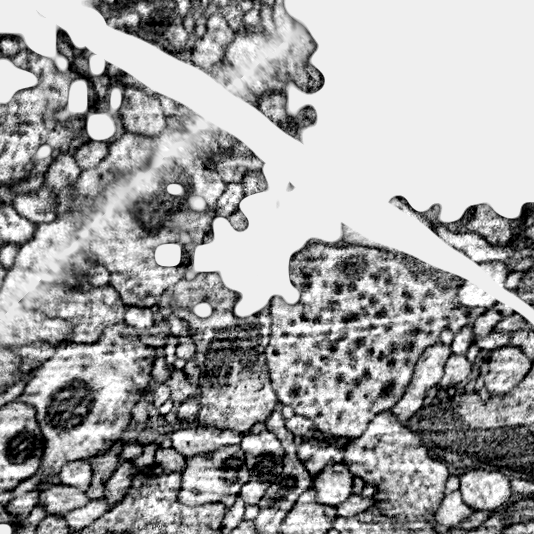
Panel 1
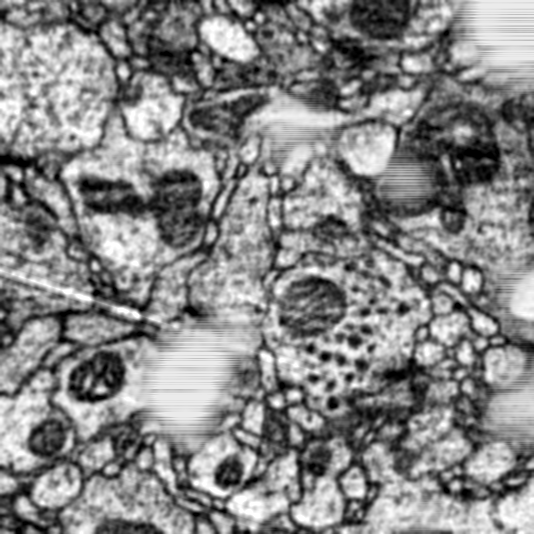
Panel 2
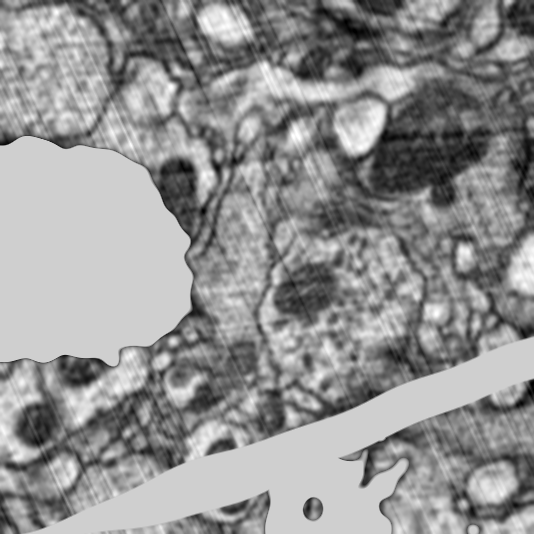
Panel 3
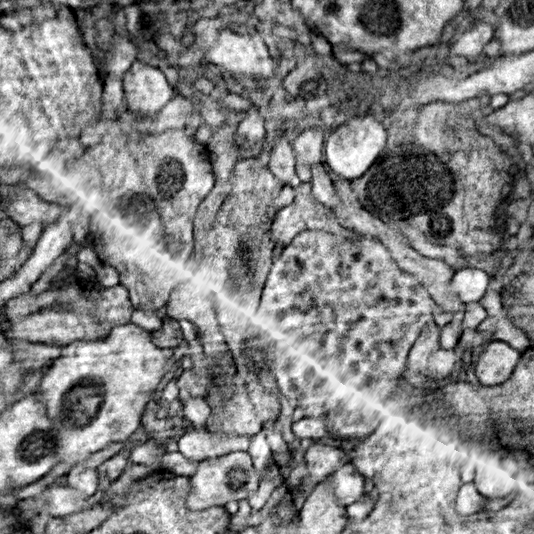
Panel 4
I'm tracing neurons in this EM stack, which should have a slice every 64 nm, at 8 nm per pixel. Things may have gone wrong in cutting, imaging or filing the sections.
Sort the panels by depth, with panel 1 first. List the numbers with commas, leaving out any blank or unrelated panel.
1, 4, 3, 2

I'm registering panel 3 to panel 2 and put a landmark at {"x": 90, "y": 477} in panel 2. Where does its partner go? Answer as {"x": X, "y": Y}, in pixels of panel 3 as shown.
{"x": 86, "y": 465}

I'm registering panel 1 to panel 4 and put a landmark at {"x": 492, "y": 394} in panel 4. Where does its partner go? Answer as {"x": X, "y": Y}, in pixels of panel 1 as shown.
{"x": 500, "y": 405}

